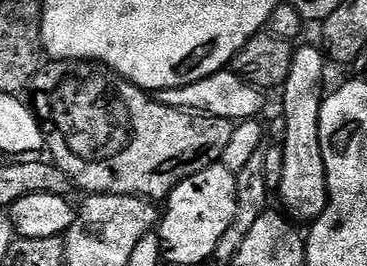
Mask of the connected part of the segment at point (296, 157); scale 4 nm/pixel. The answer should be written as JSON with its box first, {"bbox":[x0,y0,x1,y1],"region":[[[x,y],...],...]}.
{"bbox":[278,44,328,223],"region":[[[301,44],[293,50],[290,73],[280,91],[284,115],[284,137],[280,139],[283,151],[282,183],[278,196],[285,214],[295,222],[311,223],[320,217],[328,206],[328,180],[325,177],[325,160],[321,151],[321,103],[326,96],[324,67],[328,65],[323,50]]]}

